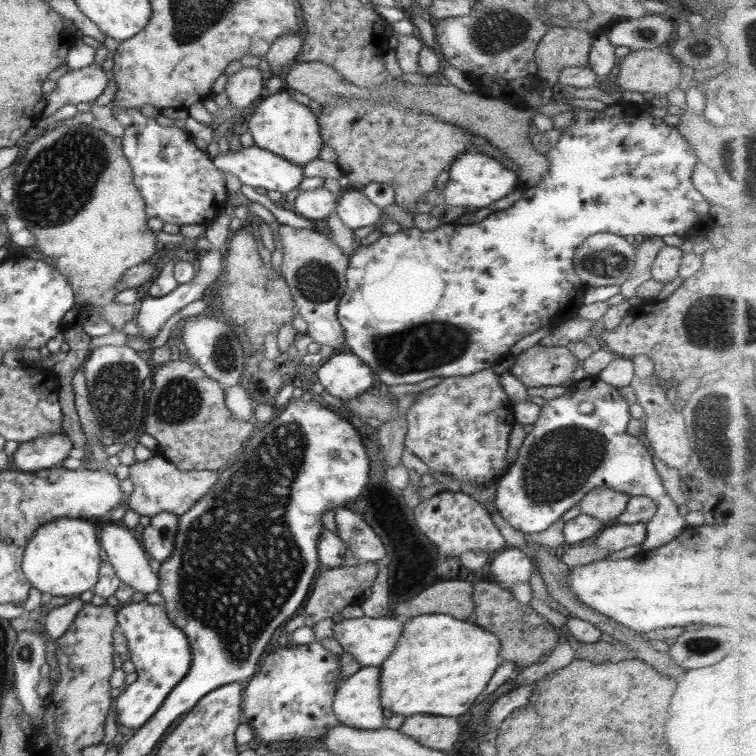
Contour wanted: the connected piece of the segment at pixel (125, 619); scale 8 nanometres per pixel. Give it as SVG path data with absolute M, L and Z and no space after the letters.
M148 601L133 602L117 612L118 629L127 638L129 660L135 666L136 682L116 698L118 724L125 731L141 728L160 709L166 696L188 674L192 651L188 637L168 618L166 609Z

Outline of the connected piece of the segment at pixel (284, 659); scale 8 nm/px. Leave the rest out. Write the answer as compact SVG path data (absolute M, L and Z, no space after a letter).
M319 640L296 648L285 647L262 659L259 671L248 678L248 686L243 691L242 714L253 729L256 740L262 742L276 742L294 740L308 736L319 738L325 736L335 726L341 724L333 712L333 703L338 691L339 674L341 674L340 656L328 651Z

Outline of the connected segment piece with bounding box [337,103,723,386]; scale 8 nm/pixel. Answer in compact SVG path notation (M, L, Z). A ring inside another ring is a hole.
M622 104L608 106L601 111L580 108L574 109L575 122L568 128L562 128L563 135L559 141L547 151L547 159L550 168L546 176L533 187L524 187L524 196L508 210L500 210L490 214L478 224L442 224L436 230L419 230L415 226L410 229L402 229L392 236L382 235L374 244L369 246L358 245L354 254L349 258L346 272L347 290L337 306L337 319L343 326L346 335L345 349L350 350L366 363L370 370L377 375L376 380L384 382L388 386L396 384L416 384L424 382L435 375L448 377L469 377L478 371L493 367L500 359L510 358L510 349L519 341L532 334L539 328L548 328L550 325L561 325L564 321L574 319L581 309L582 298L587 286L574 272L574 257L576 250L590 236L599 233L609 233L620 237L634 236L646 238L650 236L676 235L681 239L691 238L706 239L714 228L721 225L722 216L717 214L710 202L698 194L698 190L692 186L691 174L698 162L694 149L685 141L676 126L669 126L662 118L652 117L650 113L636 110L624 110Z

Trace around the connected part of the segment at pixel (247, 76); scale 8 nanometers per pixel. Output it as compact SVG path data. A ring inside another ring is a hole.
M242 67L237 73L227 78L225 91L229 104L237 110L245 111L253 100L266 91L260 69L258 67Z

